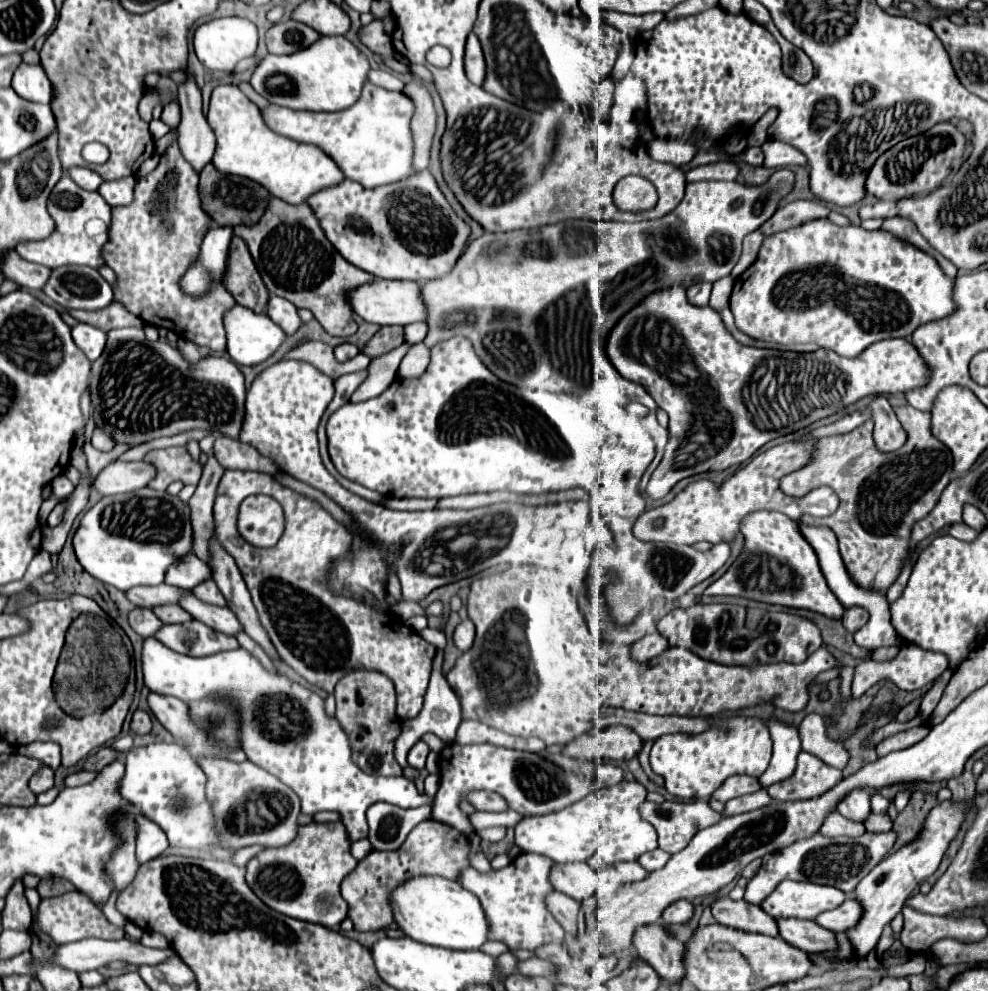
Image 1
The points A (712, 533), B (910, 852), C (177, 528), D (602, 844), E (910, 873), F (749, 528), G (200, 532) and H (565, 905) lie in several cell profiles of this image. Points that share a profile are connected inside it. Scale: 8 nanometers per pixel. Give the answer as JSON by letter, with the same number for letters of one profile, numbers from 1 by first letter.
{"A":1,"B":2,"C":3,"D":4,"E":2,"F":5,"G":6,"H":7}

